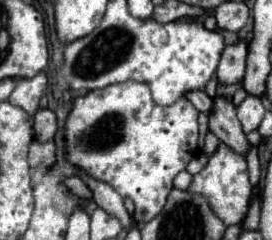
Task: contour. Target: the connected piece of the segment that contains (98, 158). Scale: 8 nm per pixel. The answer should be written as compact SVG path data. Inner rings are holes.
M133 79L93 89L73 101L67 117L67 159L77 169L109 183L121 197L129 197L135 203L133 219L147 223L167 203L175 175L199 151L197 115L199 111L187 99L179 99L169 107L157 105L149 87Z

